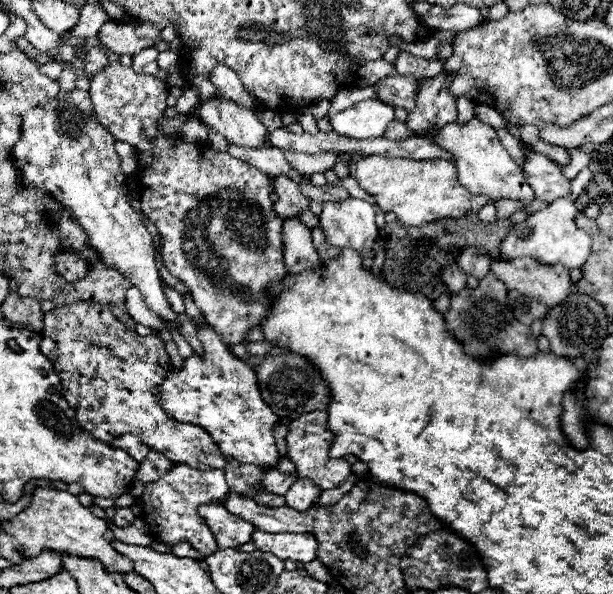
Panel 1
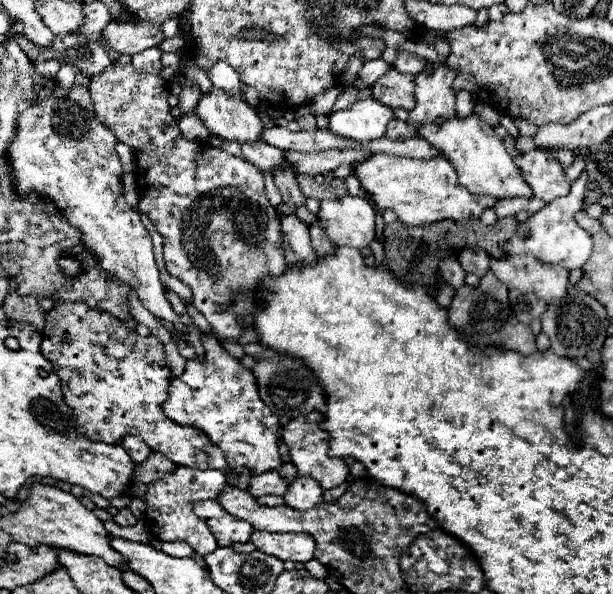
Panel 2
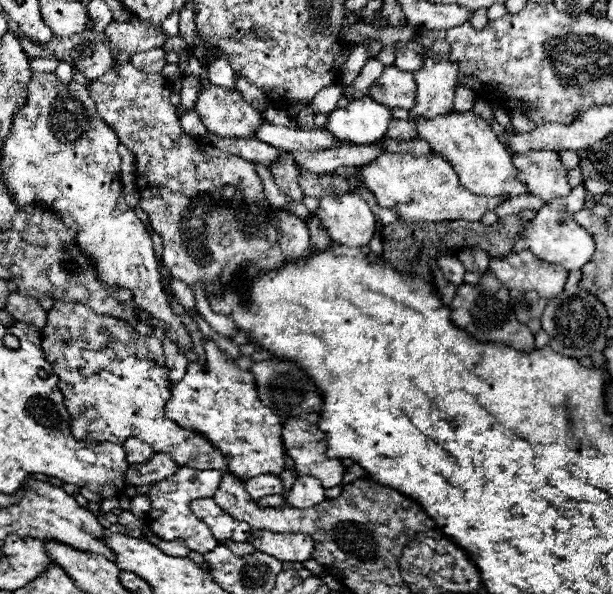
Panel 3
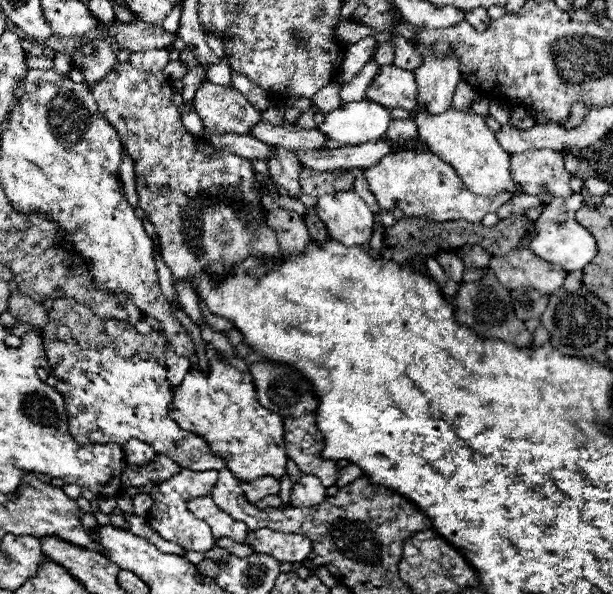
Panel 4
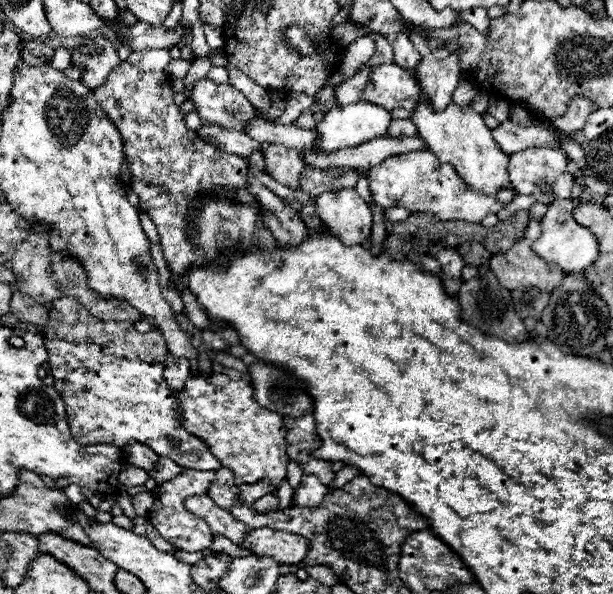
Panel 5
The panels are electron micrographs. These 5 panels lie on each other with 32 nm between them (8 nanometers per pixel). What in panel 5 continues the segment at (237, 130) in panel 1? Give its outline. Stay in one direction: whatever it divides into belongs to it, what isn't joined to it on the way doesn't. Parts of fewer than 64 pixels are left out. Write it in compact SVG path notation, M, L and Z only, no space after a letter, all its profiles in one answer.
M202 78L194 84L190 98L206 124L220 124L228 130L244 130L244 124L250 118L256 118L254 106L230 84L216 84Z

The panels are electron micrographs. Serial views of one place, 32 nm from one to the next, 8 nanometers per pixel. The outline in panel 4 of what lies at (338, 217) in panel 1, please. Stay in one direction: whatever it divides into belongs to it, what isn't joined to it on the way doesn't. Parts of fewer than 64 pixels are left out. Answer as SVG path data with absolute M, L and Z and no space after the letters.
M354 190L320 196L316 214L328 234L346 246L362 246L372 236L374 214Z

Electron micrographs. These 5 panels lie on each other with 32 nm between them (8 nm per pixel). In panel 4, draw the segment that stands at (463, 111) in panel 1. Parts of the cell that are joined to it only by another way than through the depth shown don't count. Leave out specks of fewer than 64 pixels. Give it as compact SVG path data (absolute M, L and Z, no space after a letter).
M460 82L458 88L456 88L456 92L454 92L454 106L456 108L470 108L474 96L476 96L476 90L470 84Z

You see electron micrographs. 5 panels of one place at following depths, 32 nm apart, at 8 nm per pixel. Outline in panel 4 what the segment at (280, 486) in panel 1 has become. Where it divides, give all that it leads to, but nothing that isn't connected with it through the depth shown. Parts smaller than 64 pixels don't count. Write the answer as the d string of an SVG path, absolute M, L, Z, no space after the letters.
M264 476L264 478L258 478L258 480L254 480L254 482L244 482L242 488L244 488L244 496L246 496L246 500L254 504L254 502L260 500L262 496L278 494L280 484L278 484L274 478Z

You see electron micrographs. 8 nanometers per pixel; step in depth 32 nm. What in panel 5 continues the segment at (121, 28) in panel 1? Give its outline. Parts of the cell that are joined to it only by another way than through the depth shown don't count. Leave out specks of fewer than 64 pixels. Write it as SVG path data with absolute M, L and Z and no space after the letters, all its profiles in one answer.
M180 20L174 30L168 30L164 26L156 28L144 22L136 22L134 26L128 26L124 40L130 44L132 50L150 50L150 48L170 50L180 40L184 40L184 22Z

